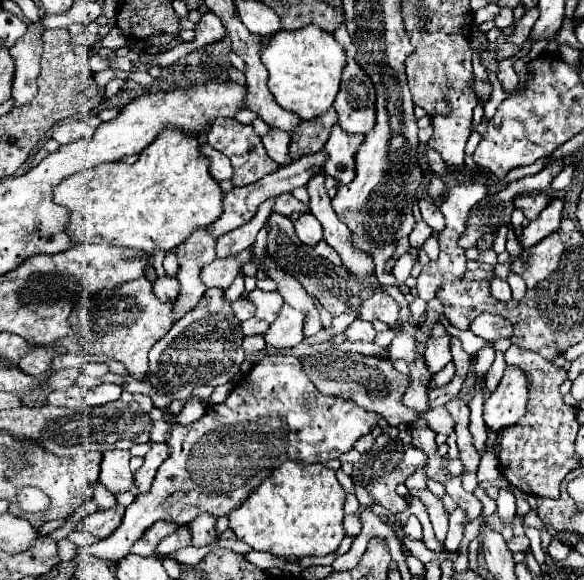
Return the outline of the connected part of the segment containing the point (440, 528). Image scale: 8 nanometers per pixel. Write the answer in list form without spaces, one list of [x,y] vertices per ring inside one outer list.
[[[409,490],[409,494],[417,496],[423,500],[429,516],[431,516],[431,522],[433,522],[433,530],[435,530],[435,538],[439,544],[445,542],[445,536],[447,536],[447,526],[449,526],[449,516],[441,504],[441,500],[437,496],[433,496],[429,490]]]

